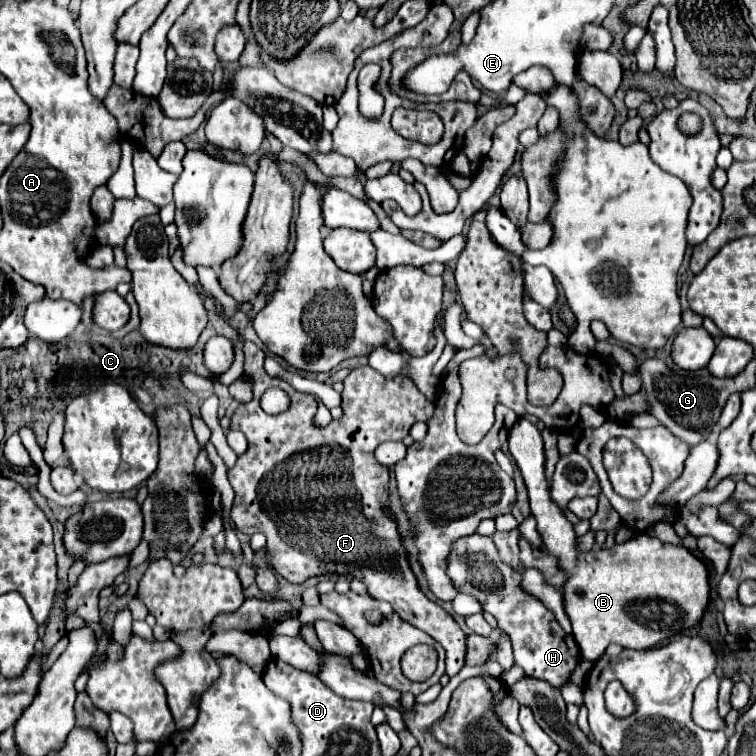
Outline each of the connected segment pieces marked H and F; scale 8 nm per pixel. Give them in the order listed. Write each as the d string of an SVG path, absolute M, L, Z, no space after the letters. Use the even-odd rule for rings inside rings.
M467 536L461 538L449 556L449 578L455 582L459 592L471 592L483 606L485 612L491 612L499 628L509 634L513 642L515 664L525 670L527 676L549 682L551 686L563 686L579 662L579 648L559 622L553 612L543 606L541 600L519 590L521 576L513 572L507 564L501 562L495 544L489 536Z
M245 356L243 374L251 380L255 398L249 404L241 404L231 418L231 430L241 430L249 440L247 452L241 454L237 458L237 464L227 472L229 482L235 490L235 500L231 506L231 520L235 522L235 528L243 534L263 532L267 536L265 548L269 550L269 566L273 566L273 570L291 584L303 584L309 578L333 572L351 574L353 578L361 580L373 598L387 600L403 620L417 626L419 630L425 630L445 648L447 674L455 676L465 664L465 634L451 614L447 614L437 602L429 600L421 592L419 582L411 572L409 554L403 546L403 536L399 532L397 520L391 514L385 514L389 502L389 466L379 464L373 456L375 448L381 442L403 440L415 422L429 420L435 410L433 402L421 394L413 380L405 376L387 380L377 370L363 366L353 370L345 378L341 400L343 416L339 420L333 420L325 430L319 430L313 426L313 416L318 408L316 398L310 394L299 394L287 382L267 376L267 372L263 370L263 360L265 356ZM271 386L279 386L291 396L287 412L277 416L263 412L259 406L261 394ZM347 484L353 484L357 490L357 494L349 500Z

